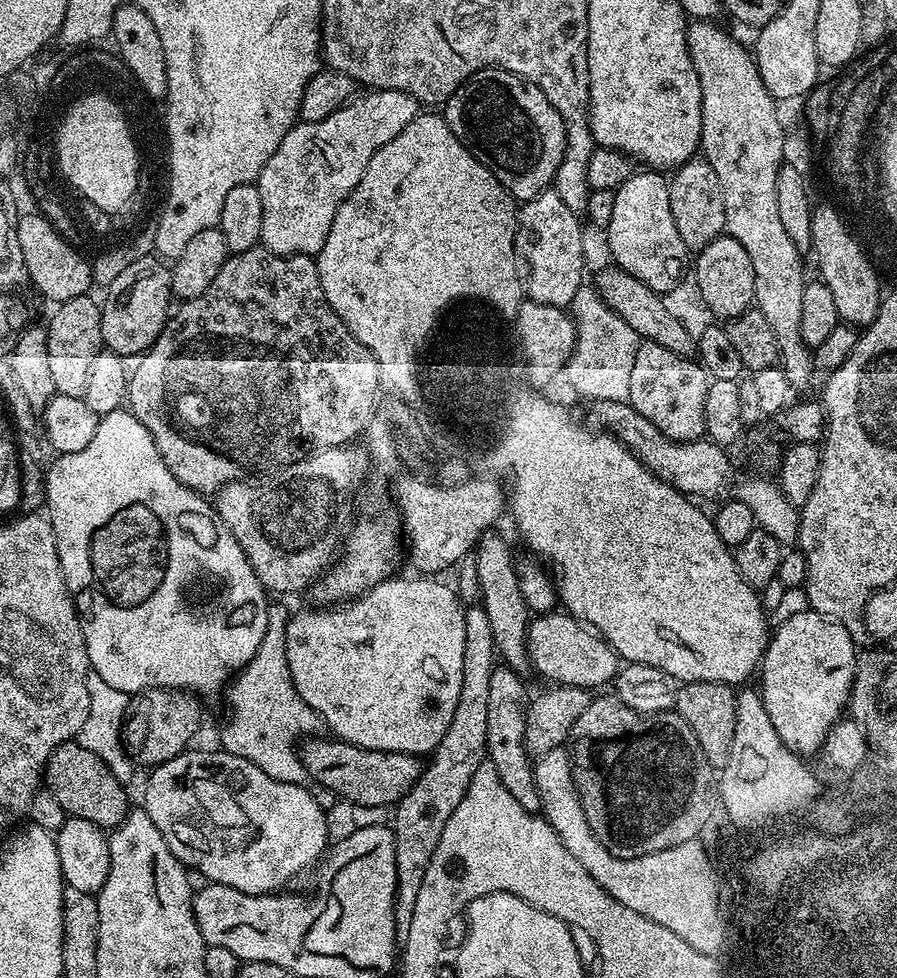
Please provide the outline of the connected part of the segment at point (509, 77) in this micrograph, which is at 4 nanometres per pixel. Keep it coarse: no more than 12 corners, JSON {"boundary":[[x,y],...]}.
{"boundary":[[478,68],[446,101],[454,135],[523,202],[553,187],[562,114]]}

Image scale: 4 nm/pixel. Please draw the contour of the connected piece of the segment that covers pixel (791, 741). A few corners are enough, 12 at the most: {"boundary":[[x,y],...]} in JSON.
{"boundary":[[811,610],[775,625],[758,691],[808,758],[852,693],[857,641]]}

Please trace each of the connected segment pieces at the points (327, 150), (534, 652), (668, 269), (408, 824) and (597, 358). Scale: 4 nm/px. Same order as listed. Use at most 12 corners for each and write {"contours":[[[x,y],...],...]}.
{"contours":[[[368,90],[293,124],[255,186],[260,244],[315,258],[370,158],[418,115]],[[553,610],[526,628],[553,685],[600,690],[618,657],[589,625]],[[636,170],[615,189],[615,267],[666,293],[690,251],[669,181]],[[464,613],[462,690],[395,805],[395,930],[410,932],[446,822],[486,759],[490,618]],[[581,285],[562,370],[589,400],[627,403],[640,336]]]}

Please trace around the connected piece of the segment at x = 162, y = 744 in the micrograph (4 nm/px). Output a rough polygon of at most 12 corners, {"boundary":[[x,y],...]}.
{"boundary":[[144,688],[120,742],[133,765],[185,751],[200,728],[191,691]]}

